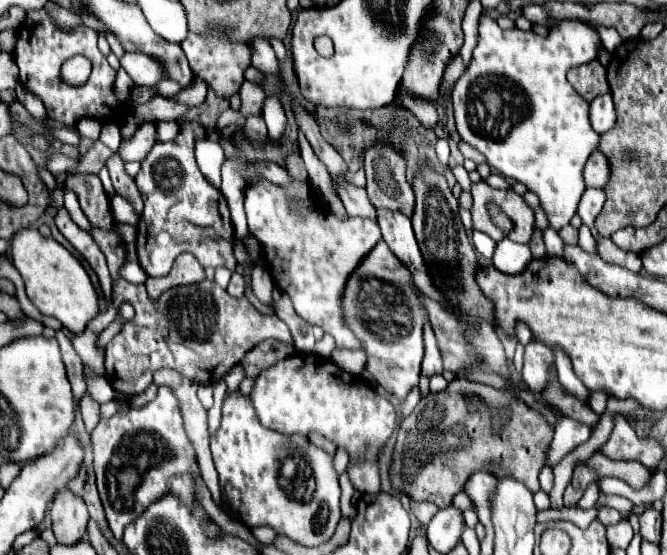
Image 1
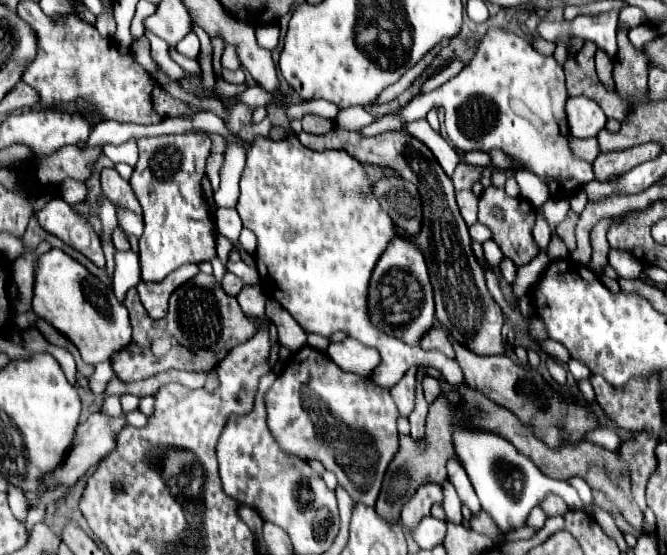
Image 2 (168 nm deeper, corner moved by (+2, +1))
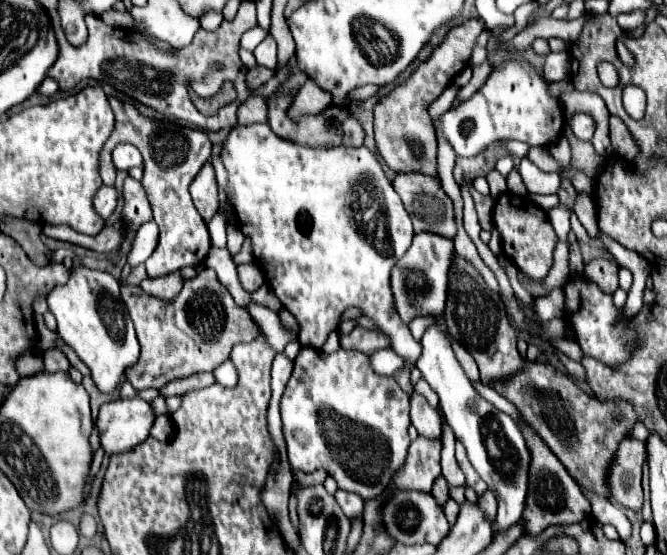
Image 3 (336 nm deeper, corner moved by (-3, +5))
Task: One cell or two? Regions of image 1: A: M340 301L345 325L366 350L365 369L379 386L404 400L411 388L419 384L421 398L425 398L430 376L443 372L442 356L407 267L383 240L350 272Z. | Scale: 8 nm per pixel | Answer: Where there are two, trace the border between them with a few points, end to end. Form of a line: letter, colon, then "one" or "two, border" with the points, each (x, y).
A: two, border (426, 320), (422, 327), (423, 357), (418, 375), (419, 383)

